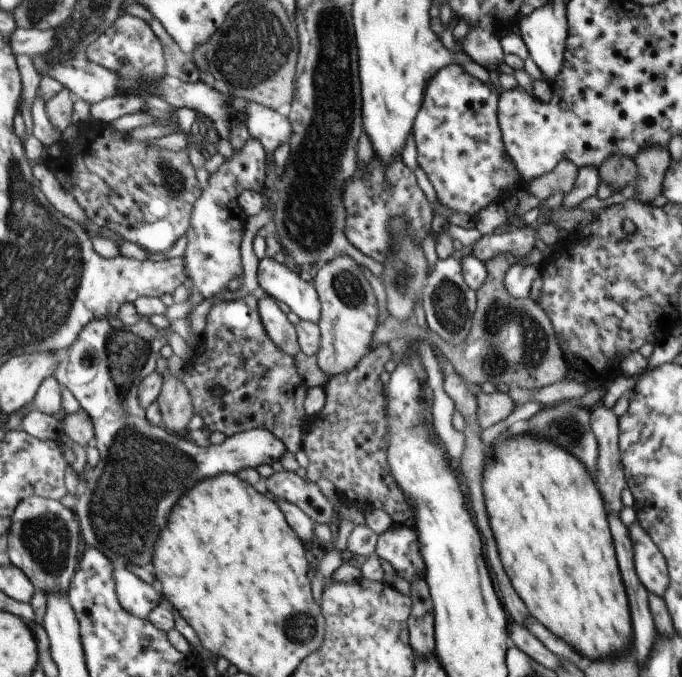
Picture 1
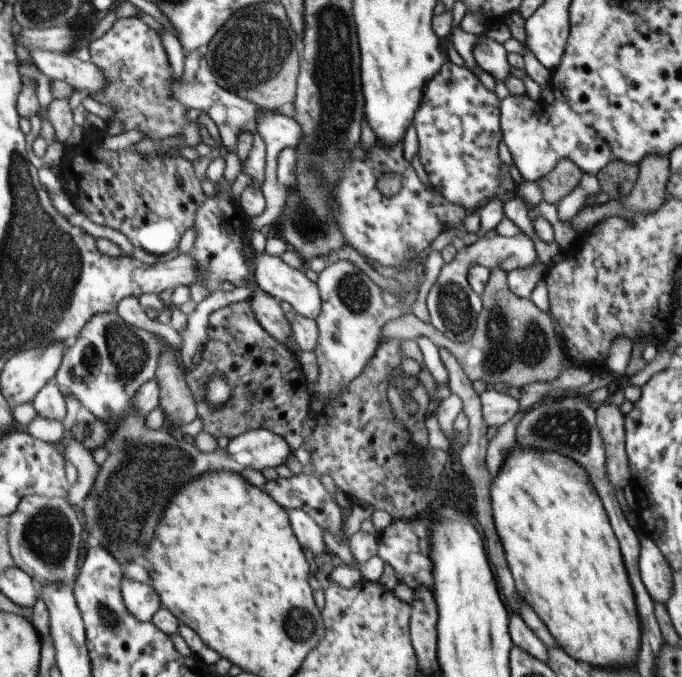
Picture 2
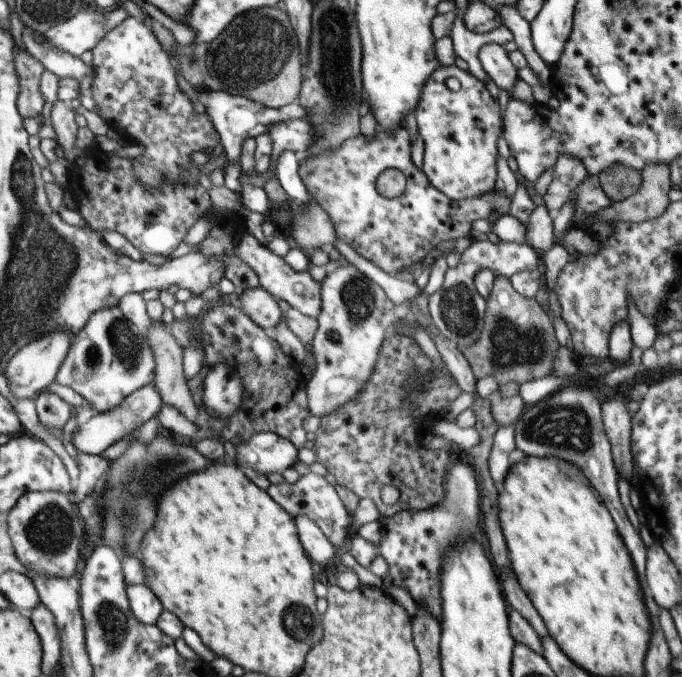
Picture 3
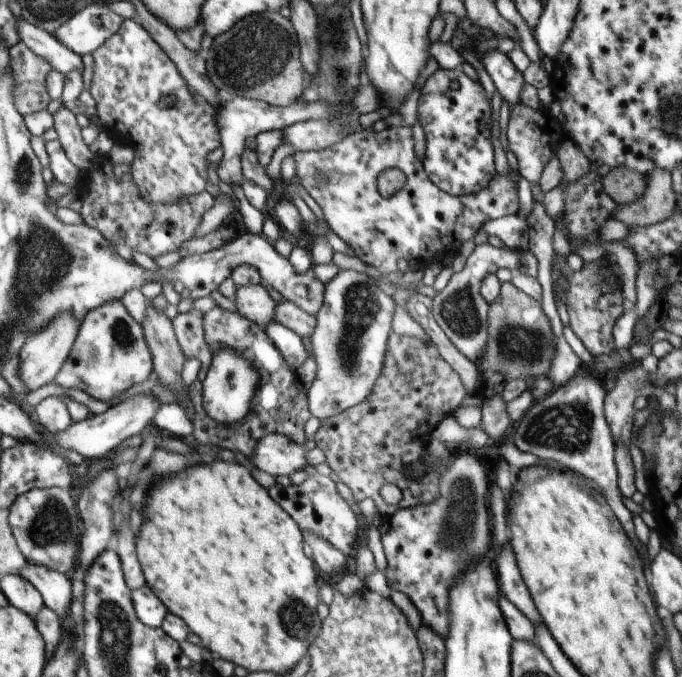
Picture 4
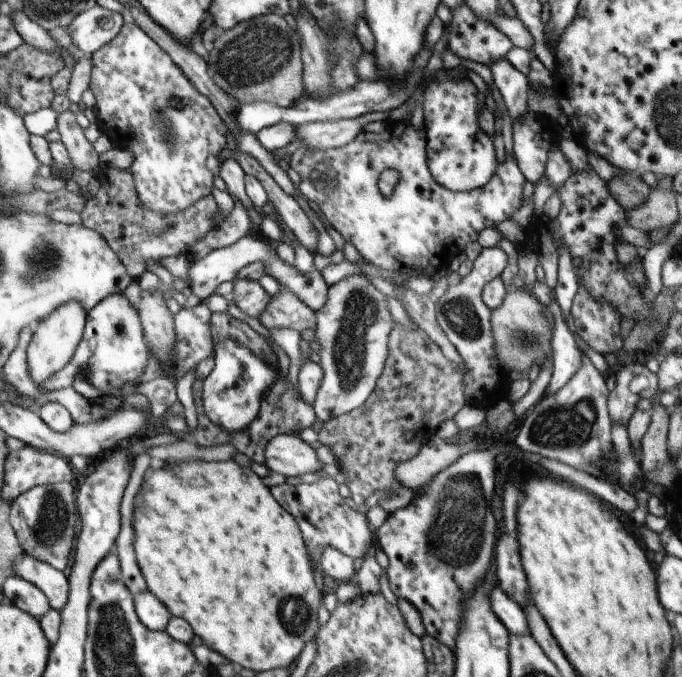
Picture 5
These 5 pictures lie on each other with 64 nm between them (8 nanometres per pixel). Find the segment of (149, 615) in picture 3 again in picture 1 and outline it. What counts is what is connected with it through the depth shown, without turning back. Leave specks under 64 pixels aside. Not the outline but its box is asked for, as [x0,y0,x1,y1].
[114,568,160,620]

